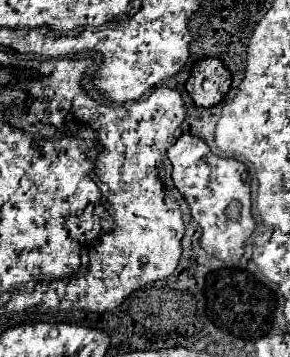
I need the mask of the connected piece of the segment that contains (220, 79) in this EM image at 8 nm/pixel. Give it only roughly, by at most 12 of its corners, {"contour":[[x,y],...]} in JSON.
{"contour":[[219,58],[201,60],[185,84],[195,106],[215,106],[231,86]]}

